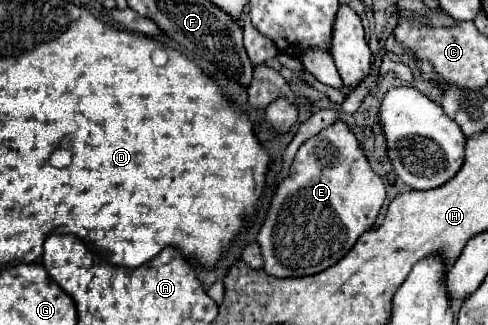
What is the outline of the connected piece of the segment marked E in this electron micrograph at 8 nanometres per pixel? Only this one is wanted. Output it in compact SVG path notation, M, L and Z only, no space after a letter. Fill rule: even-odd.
M335 121L299 147L289 177L279 185L271 201L267 217L257 235L265 261L263 269L273 277L303 277L329 269L349 253L361 233L373 227L383 201L385 185L369 167L357 137L343 121Z

